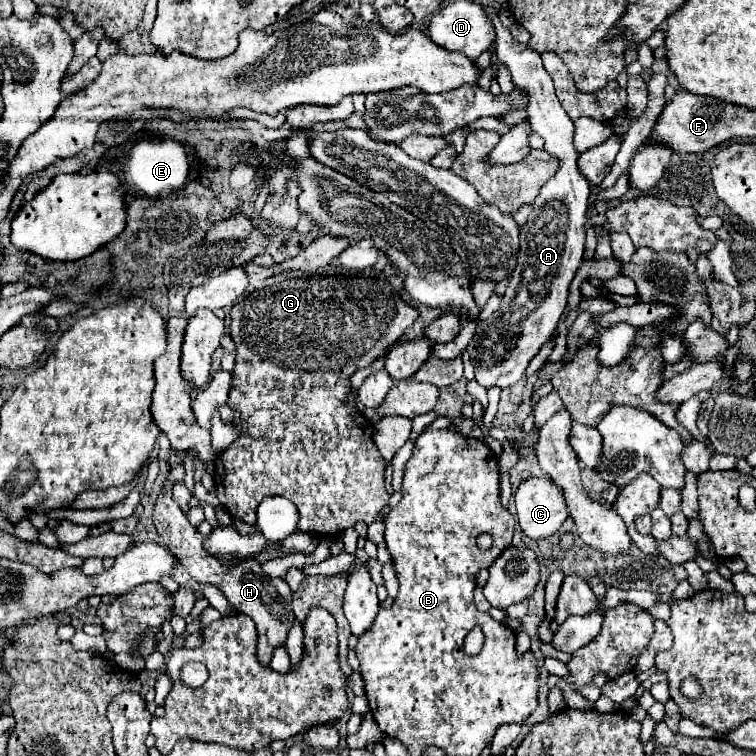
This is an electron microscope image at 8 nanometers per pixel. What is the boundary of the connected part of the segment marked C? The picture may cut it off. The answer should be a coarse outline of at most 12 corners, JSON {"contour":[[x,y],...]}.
{"contour":[[548,477],[526,479],[514,499],[530,539],[554,535],[568,517]]}

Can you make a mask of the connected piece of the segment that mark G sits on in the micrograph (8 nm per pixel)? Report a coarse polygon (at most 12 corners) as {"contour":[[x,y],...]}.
{"contour":[[338,261],[230,309],[216,497],[256,525],[370,525],[390,499],[348,405],[420,311]]}

